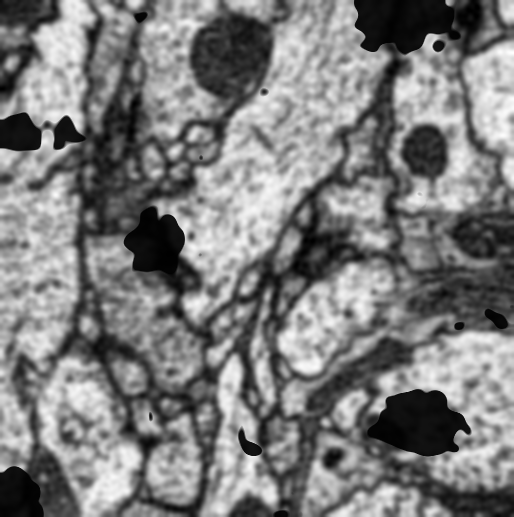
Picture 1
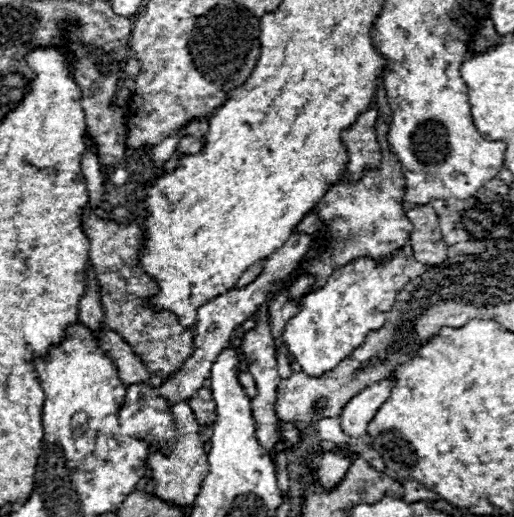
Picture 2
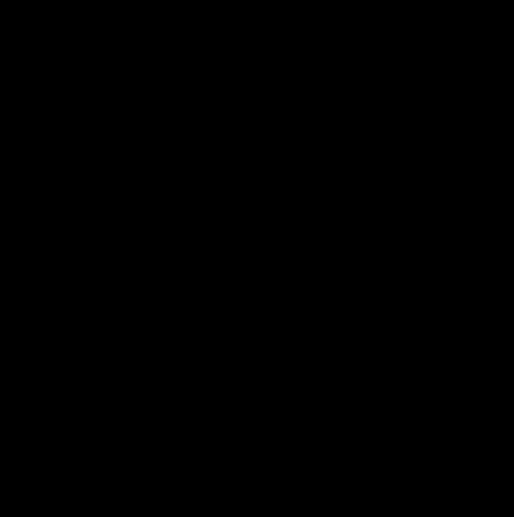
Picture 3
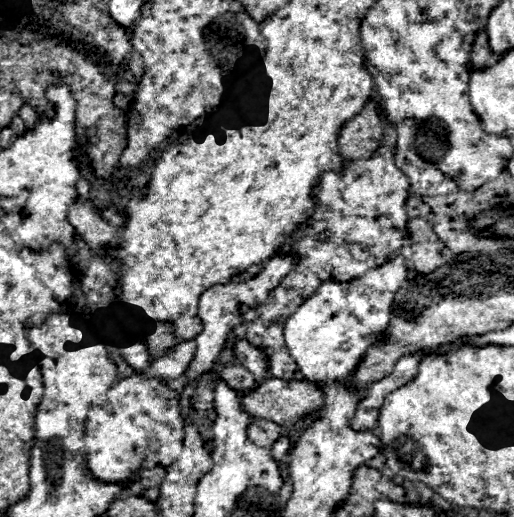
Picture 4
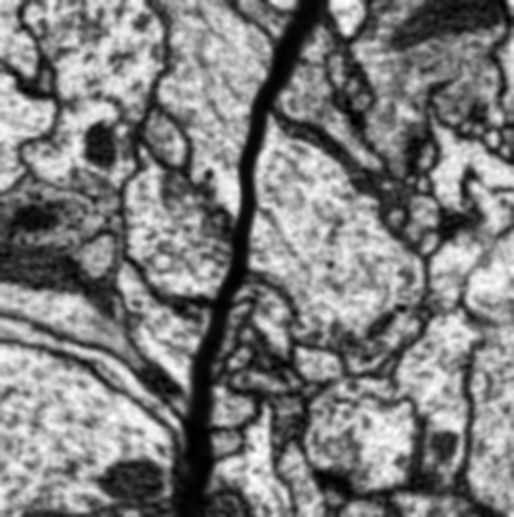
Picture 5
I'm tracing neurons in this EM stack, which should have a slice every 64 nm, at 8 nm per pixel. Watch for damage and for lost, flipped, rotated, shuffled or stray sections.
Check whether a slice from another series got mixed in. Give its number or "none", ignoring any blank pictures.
none

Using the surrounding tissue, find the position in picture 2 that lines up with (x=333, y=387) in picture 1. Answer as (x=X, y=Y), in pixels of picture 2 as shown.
(x=343, y=385)

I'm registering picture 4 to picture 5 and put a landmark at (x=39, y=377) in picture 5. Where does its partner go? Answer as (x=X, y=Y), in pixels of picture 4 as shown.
(x=476, y=379)

